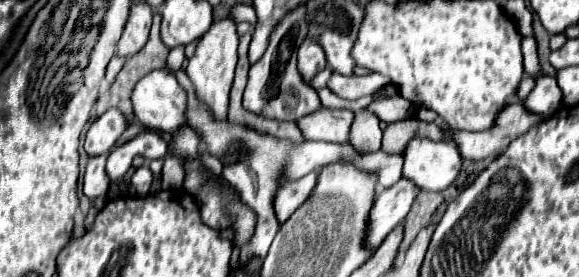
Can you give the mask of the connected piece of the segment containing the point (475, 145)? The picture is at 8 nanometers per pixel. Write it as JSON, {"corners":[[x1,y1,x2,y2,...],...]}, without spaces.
{"corners":[[515,101,509,103,505,111,501,111,501,119,497,119,497,127,493,127,493,131,479,131,479,133,453,131,453,139,463,159,481,161,487,159,489,155,493,157,503,155,513,139,517,139,519,135,523,135,525,131,543,121,545,121,543,115,531,113,525,109,521,101]]}

